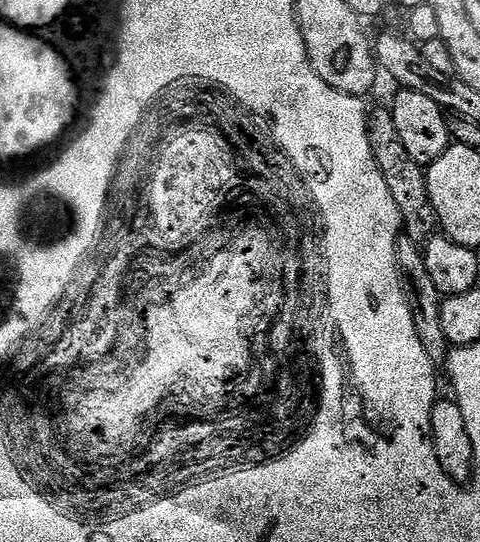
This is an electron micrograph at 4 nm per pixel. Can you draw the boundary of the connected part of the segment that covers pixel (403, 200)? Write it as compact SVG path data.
M388 107L381 108L377 113L368 117L369 141L371 154L383 174L383 182L387 182L387 190L391 190L391 198L395 198L395 206L399 206L401 227L404 235L411 239L424 242L438 231L435 206L431 206L431 194L427 190L427 172L403 146L399 133L393 121L392 111Z

